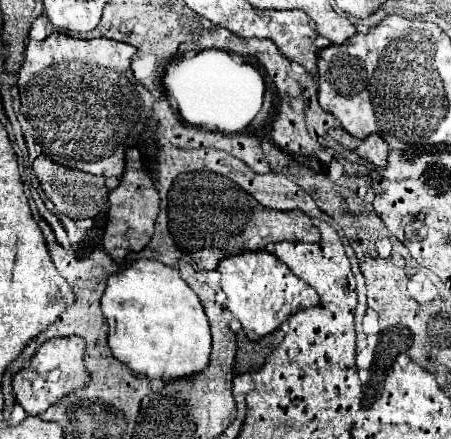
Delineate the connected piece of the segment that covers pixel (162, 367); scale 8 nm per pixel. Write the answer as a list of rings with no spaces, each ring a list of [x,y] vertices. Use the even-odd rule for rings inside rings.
[[[140,258],[128,270],[108,276],[100,300],[110,326],[108,346],[130,370],[148,378],[182,378],[200,372],[210,356],[210,326],[196,292],[180,278],[180,272],[158,260]]]

